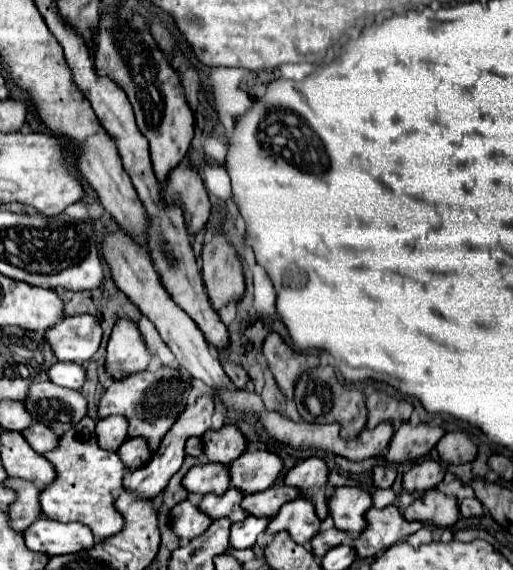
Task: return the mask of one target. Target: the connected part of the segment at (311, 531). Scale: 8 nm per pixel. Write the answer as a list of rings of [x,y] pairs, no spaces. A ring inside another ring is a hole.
[[[297,497],[279,509],[279,513],[269,521],[267,533],[279,531],[289,531],[299,545],[307,545],[307,541],[321,531],[321,519],[317,517],[315,505],[311,505],[309,497]]]

